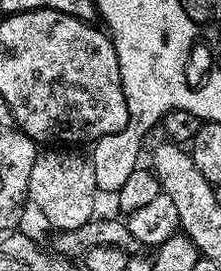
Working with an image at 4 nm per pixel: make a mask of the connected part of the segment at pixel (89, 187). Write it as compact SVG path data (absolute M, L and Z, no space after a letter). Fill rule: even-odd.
M45 150L42 151L31 168L31 177L28 183L30 203L41 212L48 224L56 231L65 231L85 225L95 215L95 202L99 198L99 191L95 182L93 164L88 155L77 153L77 150Z

